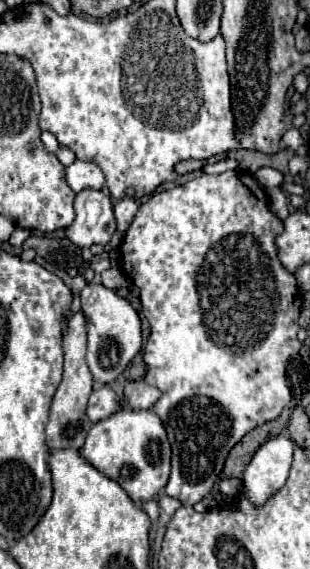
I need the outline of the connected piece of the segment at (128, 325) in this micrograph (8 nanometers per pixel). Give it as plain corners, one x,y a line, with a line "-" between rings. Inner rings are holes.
87,284
81,290
81,310
87,318
87,366
95,380
111,384
117,380
133,356
141,350
141,318
129,300
117,296
101,284

